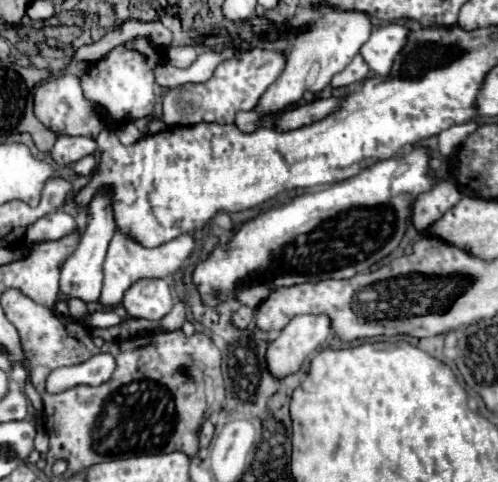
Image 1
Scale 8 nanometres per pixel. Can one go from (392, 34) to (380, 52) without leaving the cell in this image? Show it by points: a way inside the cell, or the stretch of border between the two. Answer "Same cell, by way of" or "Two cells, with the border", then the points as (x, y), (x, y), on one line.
Same cell, by way of (386, 31)

